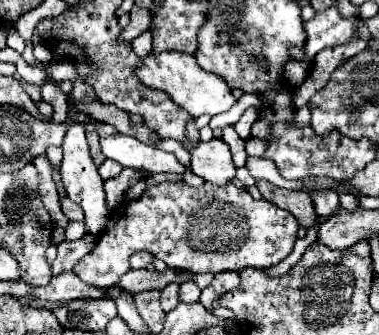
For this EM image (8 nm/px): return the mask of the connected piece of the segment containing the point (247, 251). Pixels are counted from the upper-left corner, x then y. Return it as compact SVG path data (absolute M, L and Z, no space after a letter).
M152 184L146 188L144 196L132 202L122 202L118 208L110 212L110 220L106 224L106 230L100 234L96 248L86 254L72 272L96 288L110 288L116 284L116 280L128 272L128 258L138 252L146 250L154 258L160 258L168 268L174 270L190 270L190 272L222 272L222 270L236 270L238 268L270 268L278 262L282 262L294 248L296 242L296 230L298 222L296 218L276 204L268 200L254 200L246 188L238 188L234 184L228 184L226 188L204 184L200 188L192 188L188 184Z

